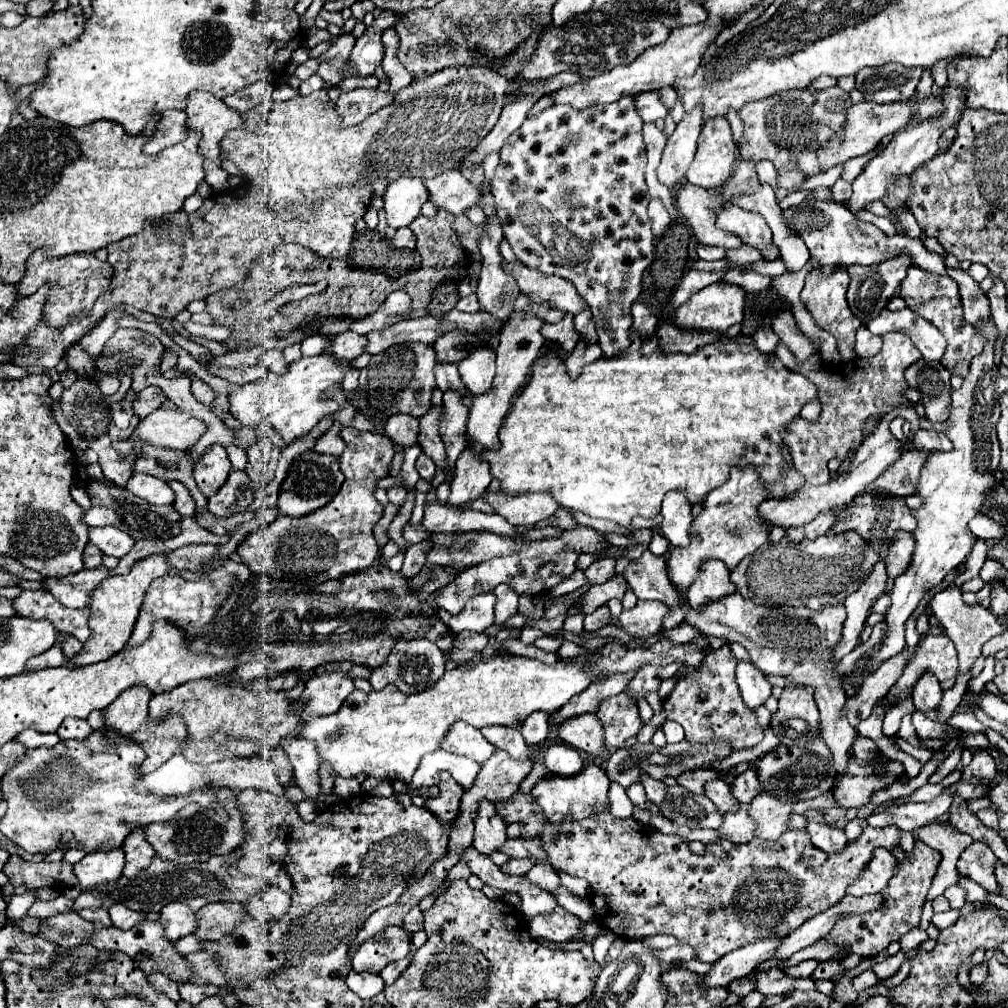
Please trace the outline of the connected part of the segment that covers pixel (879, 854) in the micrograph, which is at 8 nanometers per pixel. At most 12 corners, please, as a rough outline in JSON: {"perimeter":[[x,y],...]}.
{"perimeter":[[877,848],[869,866],[847,886],[851,896],[879,894],[895,868],[895,856]]}

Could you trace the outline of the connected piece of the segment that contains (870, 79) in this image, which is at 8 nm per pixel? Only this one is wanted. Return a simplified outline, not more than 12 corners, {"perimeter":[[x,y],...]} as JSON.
{"perimeter":[[921,68],[861,70],[855,88],[877,104],[915,94]]}

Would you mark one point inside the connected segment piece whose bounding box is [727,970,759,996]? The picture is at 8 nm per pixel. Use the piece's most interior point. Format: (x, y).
(742, 986)

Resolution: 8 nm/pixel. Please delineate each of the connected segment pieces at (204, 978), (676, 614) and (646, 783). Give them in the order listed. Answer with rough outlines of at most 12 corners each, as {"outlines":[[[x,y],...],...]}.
{"outlines":[[[187,954],[191,984],[225,986],[211,954]],[[671,608],[663,620],[663,630],[683,624],[683,610]],[[641,776],[647,798],[659,806],[665,798],[663,782],[651,778]]]}

